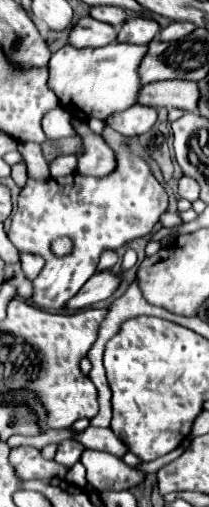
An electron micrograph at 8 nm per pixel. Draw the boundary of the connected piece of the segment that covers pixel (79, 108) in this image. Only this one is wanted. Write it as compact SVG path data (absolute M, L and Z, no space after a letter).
M109 43L99 49L77 49L71 45L61 47L49 59L49 87L59 97L59 103L69 115L77 119L107 119L115 111L125 111L137 103L141 81L139 63L147 53L147 45Z

